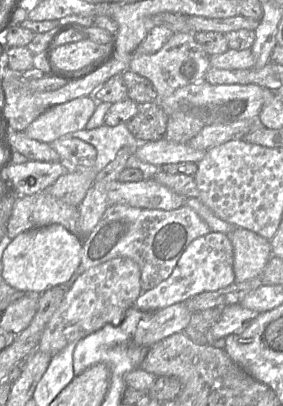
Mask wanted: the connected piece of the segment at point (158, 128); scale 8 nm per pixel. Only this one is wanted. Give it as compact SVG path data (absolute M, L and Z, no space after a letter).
M158 102L141 103L139 111L126 124L129 131L138 141L156 141L165 136L168 116Z

